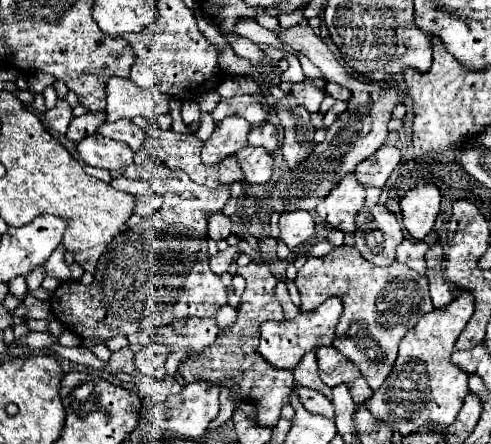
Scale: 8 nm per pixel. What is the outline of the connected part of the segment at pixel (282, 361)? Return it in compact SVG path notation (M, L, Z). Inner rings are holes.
M330 297L316 311L300 313L294 321L282 321L282 323L268 321L260 327L262 335L260 335L258 351L274 369L290 369L292 371L306 353L310 353L322 345L332 345L332 341L336 337L334 329L338 325L340 313L342 313L342 301L338 297Z

